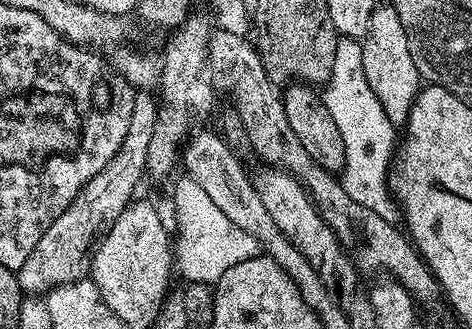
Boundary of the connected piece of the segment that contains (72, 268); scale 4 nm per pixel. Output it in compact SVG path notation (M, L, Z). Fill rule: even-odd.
M139 94L134 100L132 121L128 121L128 133L124 137L120 149L116 149L116 157L112 157L112 161L108 161L108 165L104 165L104 169L100 169L100 173L96 173L96 177L92 177L92 181L88 181L88 185L84 185L84 189L80 189L80 193L72 201L72 205L68 205L68 209L64 209L64 213L60 213L60 217L56 217L56 221L52 221L52 225L48 225L44 237L40 237L40 241L36 241L36 249L32 249L32 253L28 253L28 261L24 261L22 268L16 272L21 290L27 296L42 297L54 287L65 283L75 283L77 279L83 278L87 274L92 252L99 238L106 234L109 227L116 221L116 217L120 217L120 213L124 213L124 209L130 206L135 198L134 190L137 189L138 182L144 179L148 161L148 145L152 141L152 133L158 124L159 106L155 100L153 103L146 95L149 94Z

